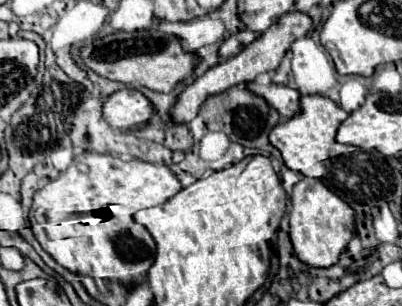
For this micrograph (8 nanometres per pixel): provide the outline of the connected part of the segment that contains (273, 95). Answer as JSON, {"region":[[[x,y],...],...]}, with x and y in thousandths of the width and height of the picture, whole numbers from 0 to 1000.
{"region":[[[637,265],[617,271],[612,291],[627,310],[642,310],[652,324],[662,324],[662,337],[672,350],[682,350],[701,382],[726,382],[741,356],[746,356],[746,304],[736,291],[706,284],[706,278],[687,278],[687,271],[667,271],[667,278],[647,278]]]}

